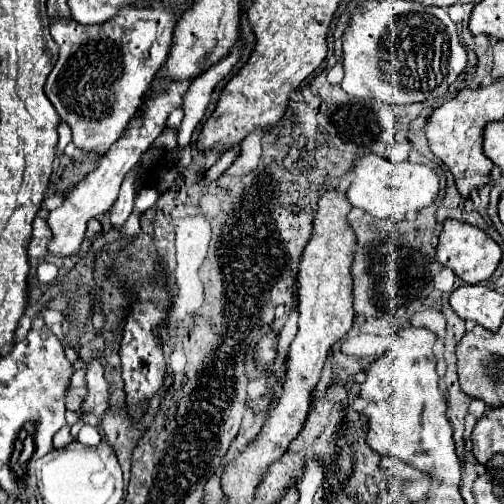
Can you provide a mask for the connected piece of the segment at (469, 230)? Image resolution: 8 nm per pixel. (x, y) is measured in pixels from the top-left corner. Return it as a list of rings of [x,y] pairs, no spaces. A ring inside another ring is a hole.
[[[445,220],[443,230],[439,234],[439,246],[437,246],[437,260],[443,266],[449,266],[461,280],[467,284],[479,284],[487,282],[495,268],[501,262],[501,246],[481,228],[471,226],[467,222],[459,220]]]

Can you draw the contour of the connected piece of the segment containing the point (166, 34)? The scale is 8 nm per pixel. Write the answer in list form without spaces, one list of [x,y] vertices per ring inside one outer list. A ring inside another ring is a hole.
[[[159,2],[159,8],[125,6],[117,12],[117,16],[113,16],[111,20],[107,20],[105,24],[99,24],[95,28],[79,26],[77,22],[71,22],[71,20],[69,22],[51,22],[51,36],[59,44],[59,60],[45,82],[45,94],[51,100],[51,104],[55,106],[61,120],[65,120],[69,124],[69,128],[73,132],[73,144],[77,148],[81,148],[85,152],[97,152],[101,156],[109,150],[111,142],[115,142],[115,138],[119,138],[119,134],[123,132],[123,126],[127,126],[127,122],[131,120],[131,114],[135,114],[135,110],[139,108],[139,102],[141,102],[145,90],[151,86],[151,82],[155,80],[155,74],[161,70],[161,66],[167,60],[167,54],[171,52],[173,32],[181,18],[181,12],[183,10],[173,2],[171,2],[171,6],[167,2]],[[135,22],[159,22],[159,32],[153,34],[153,30],[147,28],[145,36],[131,34]]]

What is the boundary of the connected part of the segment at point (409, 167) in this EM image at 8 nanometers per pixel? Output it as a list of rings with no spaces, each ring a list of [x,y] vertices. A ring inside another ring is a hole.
[[[365,154],[355,162],[353,170],[355,180],[347,190],[347,200],[375,218],[393,218],[401,222],[405,220],[407,212],[419,212],[431,206],[439,194],[439,176],[433,168],[425,164],[415,162],[393,164],[383,156]]]

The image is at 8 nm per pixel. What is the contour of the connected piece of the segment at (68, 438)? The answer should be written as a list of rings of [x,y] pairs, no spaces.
[[[67,424],[67,426],[63,426],[63,428],[59,430],[59,434],[55,434],[53,446],[55,446],[55,448],[65,448],[65,446],[69,446],[71,442],[75,442],[75,438],[71,436],[71,426]]]

